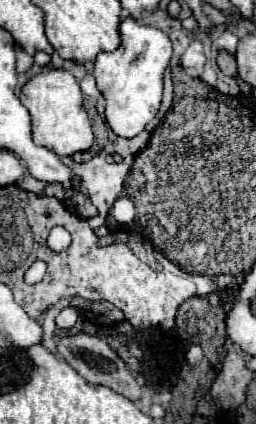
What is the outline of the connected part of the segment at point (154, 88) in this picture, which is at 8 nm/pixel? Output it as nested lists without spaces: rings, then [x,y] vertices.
[[[124,18],[120,22],[122,46],[114,52],[100,52],[94,62],[94,78],[106,100],[106,122],[116,136],[134,138],[152,122],[162,102],[164,70],[172,58],[172,42],[168,36],[148,24]]]

